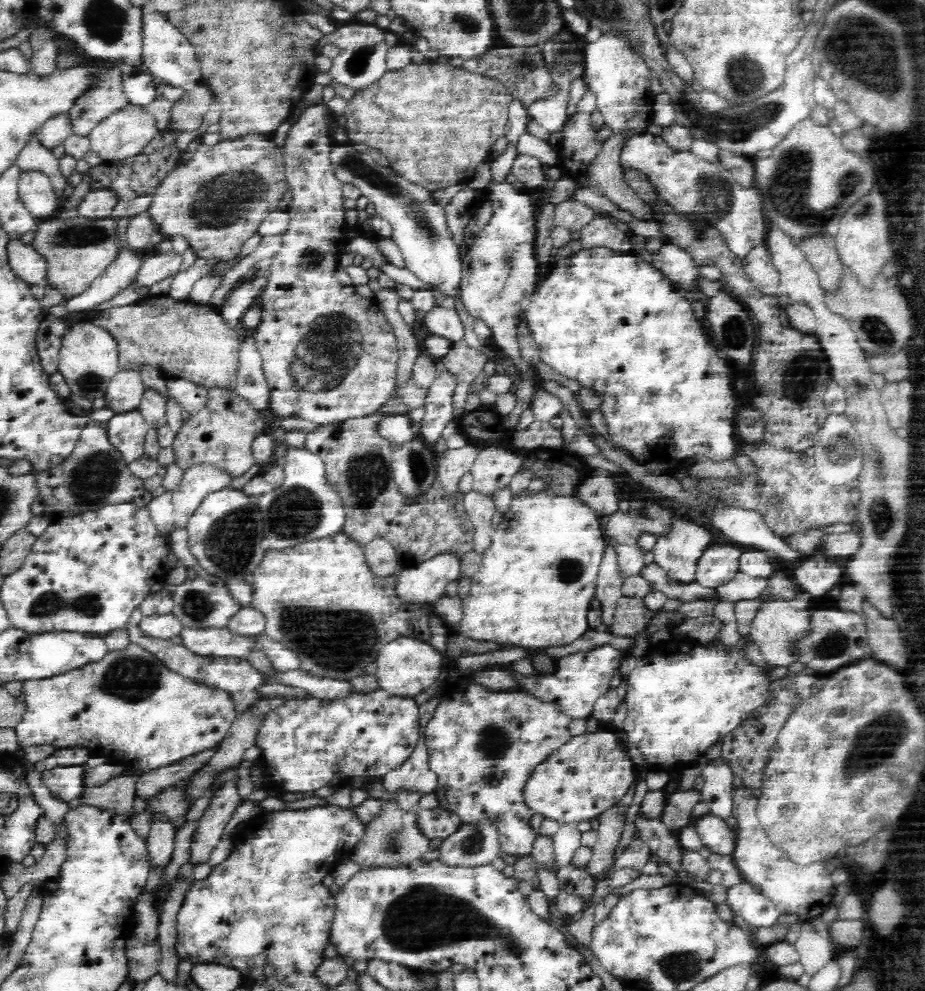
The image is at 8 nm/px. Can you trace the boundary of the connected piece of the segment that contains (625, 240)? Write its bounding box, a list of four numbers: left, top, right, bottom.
[579,213,632,253]

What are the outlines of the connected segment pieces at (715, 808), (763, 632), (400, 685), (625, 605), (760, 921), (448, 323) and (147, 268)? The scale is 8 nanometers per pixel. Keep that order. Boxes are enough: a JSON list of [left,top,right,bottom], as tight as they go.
[[701,757,734,820],[750,598,811,667],[375,636,443,700],[610,595,654,638],[726,881,780,929],[421,301,464,345],[132,250,182,290]]

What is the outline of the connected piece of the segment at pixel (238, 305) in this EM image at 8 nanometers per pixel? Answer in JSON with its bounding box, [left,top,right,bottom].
[219,276,266,333]

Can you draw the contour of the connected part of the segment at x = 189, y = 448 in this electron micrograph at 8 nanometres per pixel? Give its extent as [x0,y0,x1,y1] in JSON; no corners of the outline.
[172,385,266,478]

